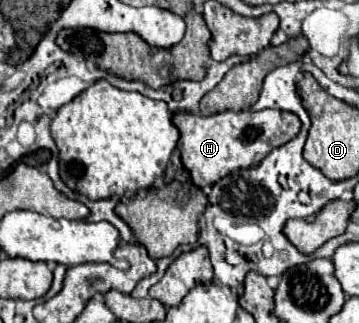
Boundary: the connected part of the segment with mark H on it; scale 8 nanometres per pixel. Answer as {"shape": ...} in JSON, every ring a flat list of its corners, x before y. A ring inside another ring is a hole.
{"shape":[[241,110,241,112,219,112,215,116,195,116,189,112,173,114,173,124,179,130,179,152,181,162,189,170,195,186,203,188,215,184,227,174,257,166,273,148,289,142,301,130,301,122,293,112,285,110]]}

